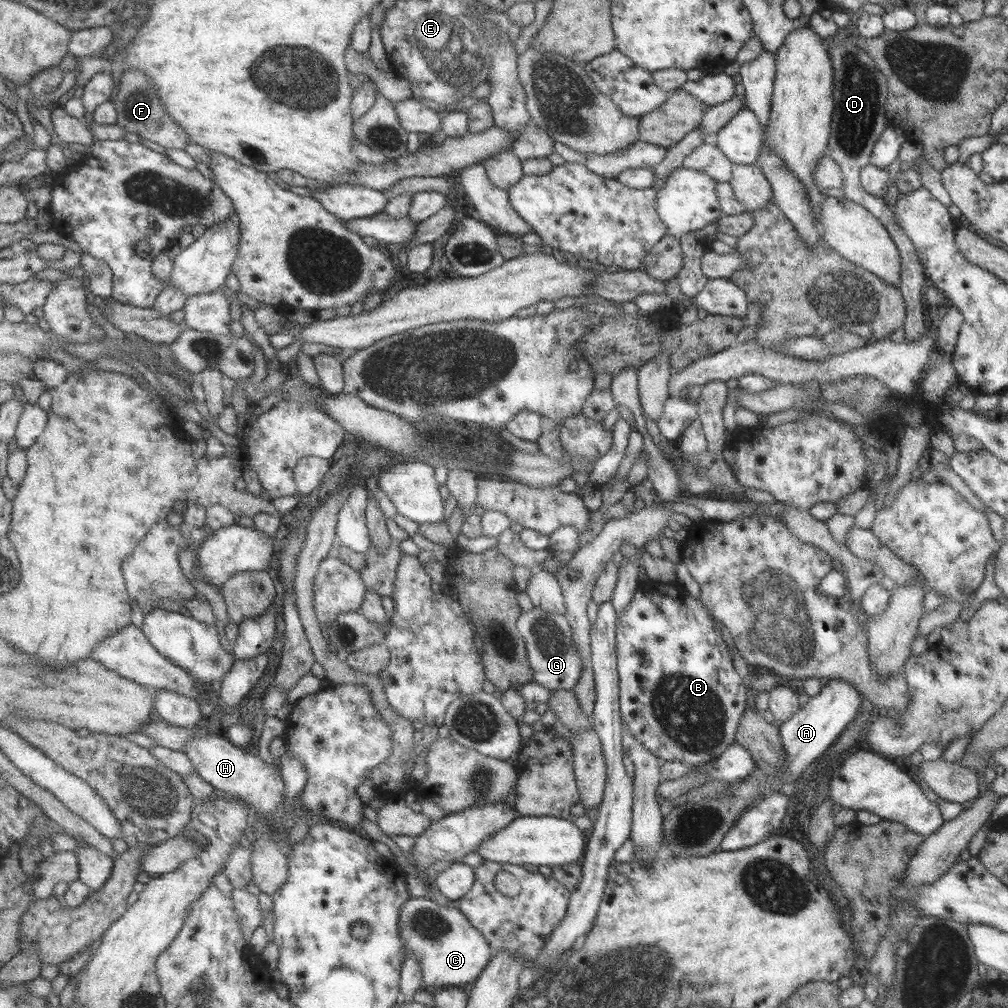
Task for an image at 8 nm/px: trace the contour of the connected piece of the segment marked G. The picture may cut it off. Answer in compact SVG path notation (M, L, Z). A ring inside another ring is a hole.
M540 608L522 611L516 627L526 646L526 657L532 670L533 682L551 690L572 690L584 665L571 644L570 628L563 614L551 614Z

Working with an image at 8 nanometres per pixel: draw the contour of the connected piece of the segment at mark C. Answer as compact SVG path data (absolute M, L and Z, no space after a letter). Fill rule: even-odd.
M424 895L410 897L398 911L398 935L406 952L419 963L420 989L462 987L476 980L492 958L488 942L469 924L455 904L453 907L441 907Z

